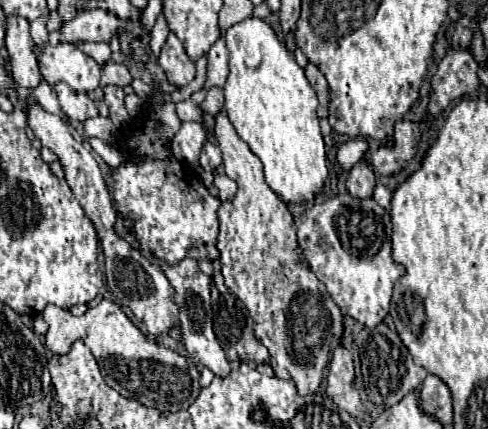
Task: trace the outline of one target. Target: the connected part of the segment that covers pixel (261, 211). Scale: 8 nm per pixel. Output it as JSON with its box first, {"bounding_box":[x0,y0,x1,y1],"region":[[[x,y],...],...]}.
{"bounding_box":[215,112,343,394],"region":[[[219,112],[215,118],[215,136],[219,142],[219,148],[223,152],[223,164],[225,174],[237,182],[239,190],[237,196],[221,204],[219,208],[219,260],[223,266],[223,278],[225,286],[231,294],[235,294],[245,308],[249,310],[249,316],[253,320],[255,338],[269,350],[271,354],[271,366],[275,370],[275,376],[281,380],[289,380],[295,384],[299,394],[327,394],[327,370],[331,362],[331,354],[335,346],[341,344],[343,334],[343,314],[339,306],[333,302],[333,298],[327,294],[327,288],[323,282],[317,280],[317,276],[311,272],[303,258],[303,250],[299,250],[297,244],[297,228],[295,220],[289,212],[289,208],[277,198],[277,194],[267,186],[263,176],[263,164],[259,158],[249,150],[249,146],[235,134],[235,128],[231,126],[227,112]]]}

